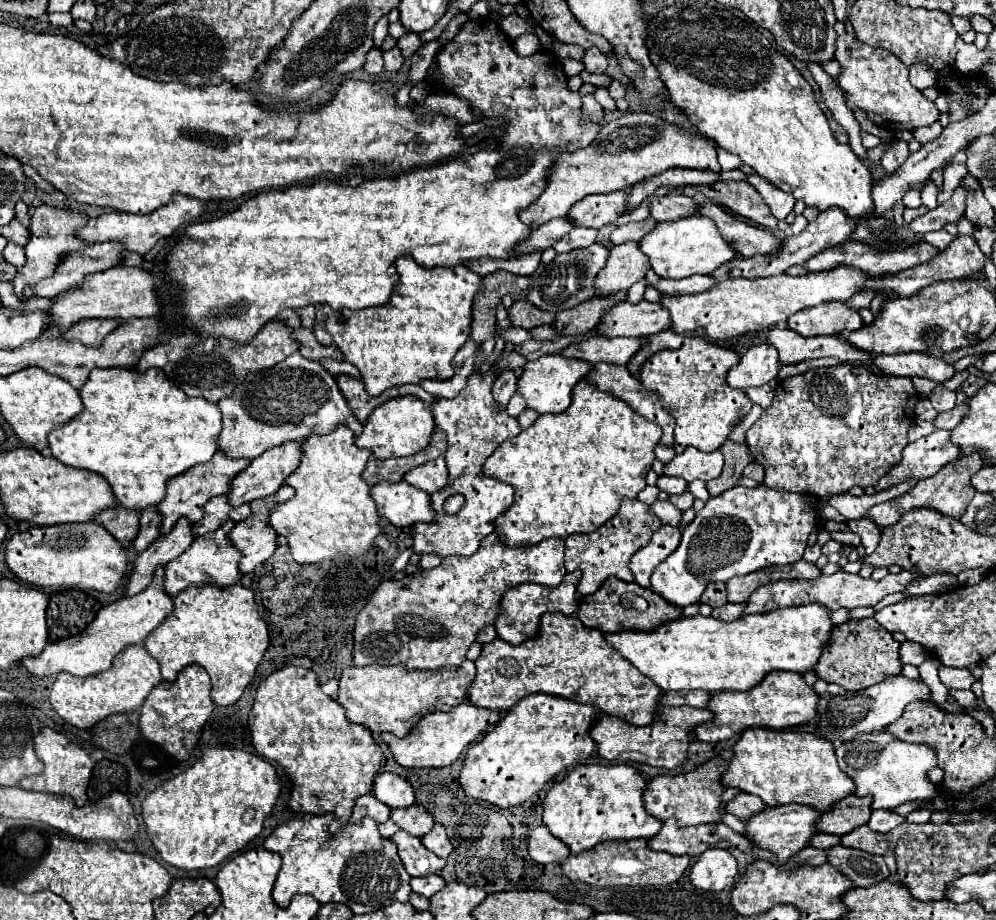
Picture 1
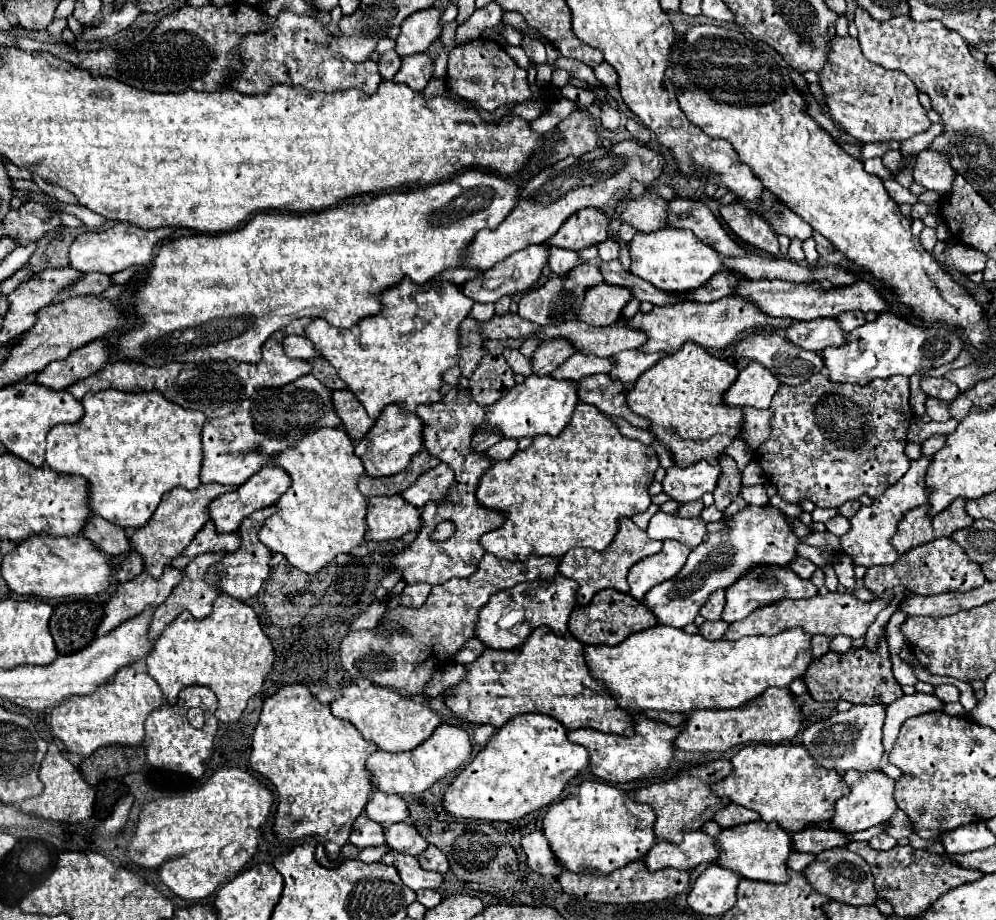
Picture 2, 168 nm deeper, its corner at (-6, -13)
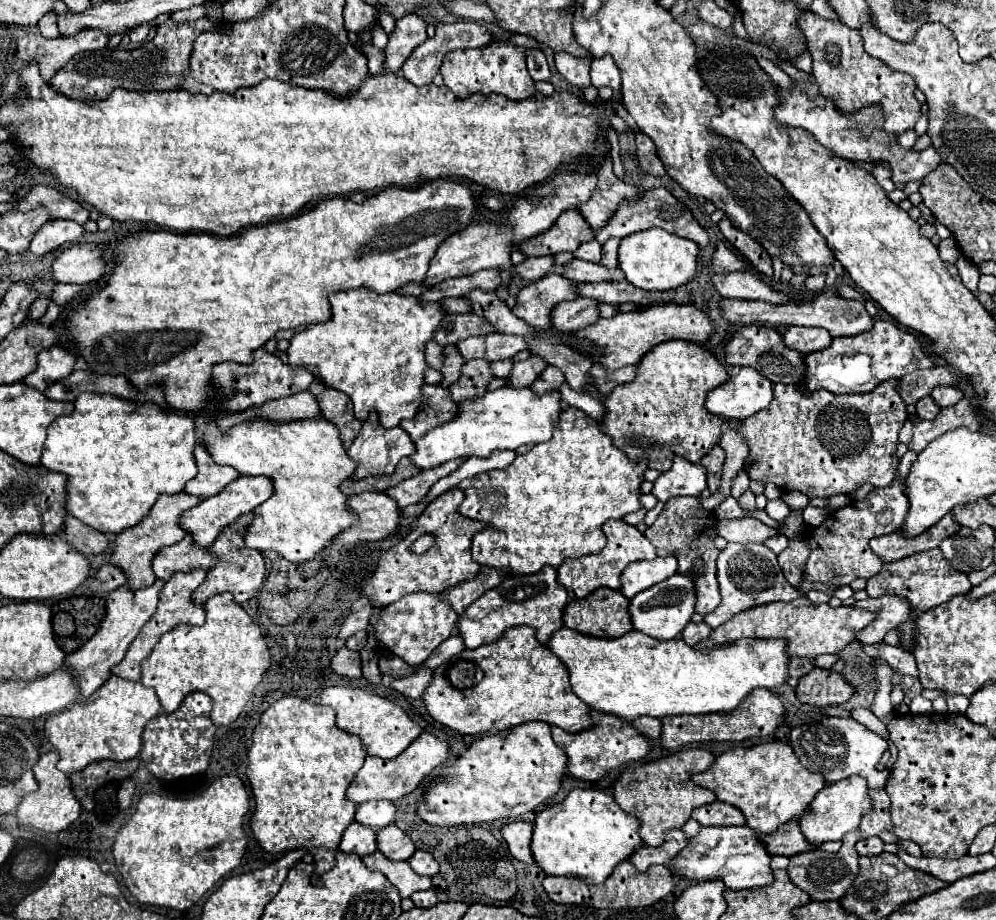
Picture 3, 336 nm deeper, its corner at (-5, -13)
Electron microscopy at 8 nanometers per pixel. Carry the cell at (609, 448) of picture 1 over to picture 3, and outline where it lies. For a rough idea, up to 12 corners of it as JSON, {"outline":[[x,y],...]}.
{"outline":[[566,406],[548,442],[474,476],[472,558],[536,574],[606,546],[646,462]]}

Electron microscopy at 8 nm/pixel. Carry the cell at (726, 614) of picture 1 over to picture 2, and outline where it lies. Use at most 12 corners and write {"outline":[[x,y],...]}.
{"outline":[[723,620],[705,622],[699,634],[721,640],[729,624]]}

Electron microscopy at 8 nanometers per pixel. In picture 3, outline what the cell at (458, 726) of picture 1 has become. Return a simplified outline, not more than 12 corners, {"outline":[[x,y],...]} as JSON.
{"outline":[[424,732],[394,760],[368,756],[346,798],[394,800],[448,758]]}

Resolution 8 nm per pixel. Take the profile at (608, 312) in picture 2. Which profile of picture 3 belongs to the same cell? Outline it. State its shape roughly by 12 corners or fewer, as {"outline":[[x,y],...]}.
{"outline":[[590,298],[560,302],[552,312],[558,332],[576,332],[598,320]]}

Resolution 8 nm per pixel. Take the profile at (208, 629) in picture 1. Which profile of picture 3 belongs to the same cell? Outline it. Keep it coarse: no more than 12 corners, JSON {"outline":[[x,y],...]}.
{"outline":[[232,594],[142,662],[166,714],[190,692],[232,724],[268,670],[262,630]]}

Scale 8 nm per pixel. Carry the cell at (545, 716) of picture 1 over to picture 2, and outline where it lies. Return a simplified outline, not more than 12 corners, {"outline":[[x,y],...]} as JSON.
{"outline":[[547,714],[511,718],[443,808],[513,822],[555,802],[587,750]]}

